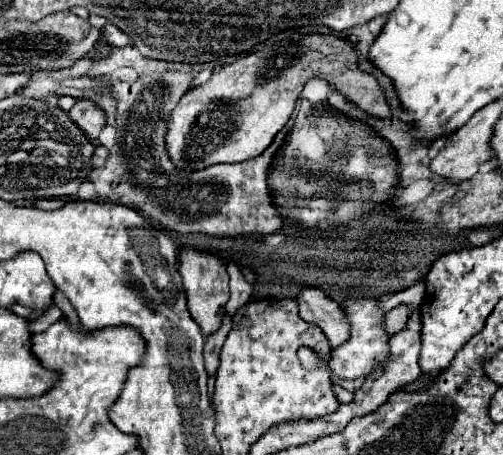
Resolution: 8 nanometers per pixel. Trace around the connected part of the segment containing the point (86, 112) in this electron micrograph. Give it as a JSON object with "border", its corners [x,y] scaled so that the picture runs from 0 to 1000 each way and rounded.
{"border":[[[153,222],[141,244],[137,257],[145,257],[145,270],[153,270],[153,279],[181,305],[193,310],[201,284],[209,279],[209,253],[201,240],[193,240],[185,226],[177,222]]]}

